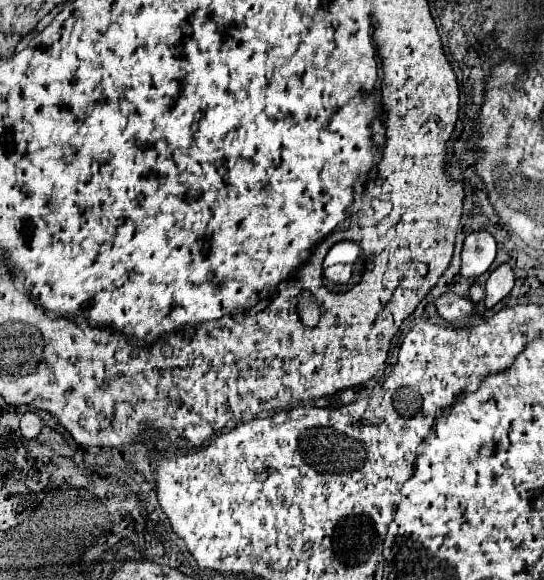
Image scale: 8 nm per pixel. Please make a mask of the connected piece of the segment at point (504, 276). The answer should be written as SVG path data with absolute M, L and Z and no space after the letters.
M502 264L496 270L492 270L486 282L486 296L484 296L486 308L498 304L512 290L512 286L514 286L514 270L510 268L510 264Z

